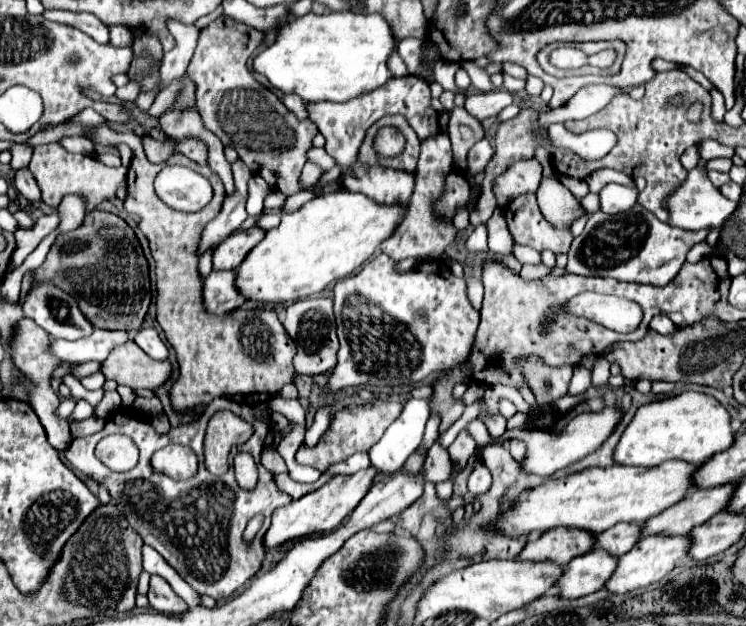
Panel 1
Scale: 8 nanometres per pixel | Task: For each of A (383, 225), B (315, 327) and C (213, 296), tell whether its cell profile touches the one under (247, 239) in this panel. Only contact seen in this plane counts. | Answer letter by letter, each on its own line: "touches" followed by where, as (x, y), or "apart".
A: touches (251, 249)
B: apart
C: touches (223, 270)

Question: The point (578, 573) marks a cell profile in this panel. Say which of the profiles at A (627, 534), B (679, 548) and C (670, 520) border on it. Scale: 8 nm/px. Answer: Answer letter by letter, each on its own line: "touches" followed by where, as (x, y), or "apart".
A: touches (606, 551)
B: touches (611, 573)
C: apart

